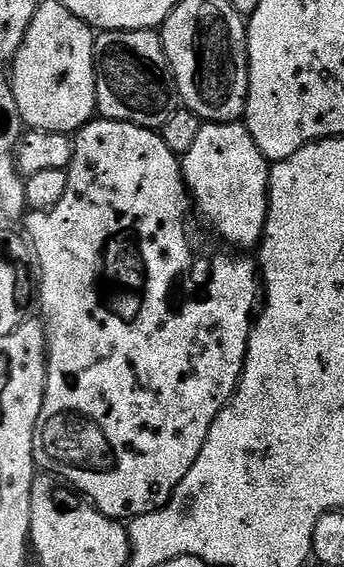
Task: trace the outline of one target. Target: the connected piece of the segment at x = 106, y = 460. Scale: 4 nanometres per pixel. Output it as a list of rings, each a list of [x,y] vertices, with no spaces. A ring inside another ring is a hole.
[[[100,117],[88,122],[74,135],[73,141],[75,155],[66,169],[69,188],[61,204],[52,210],[31,210],[25,218],[26,237],[34,257],[39,257],[37,306],[43,309],[41,318],[48,332],[47,387],[33,436],[33,456],[40,471],[58,476],[82,497],[84,494],[87,497],[84,499],[106,518],[130,520],[157,512],[170,500],[177,484],[185,480],[189,468],[193,468],[197,456],[201,456],[213,420],[217,420],[221,408],[225,408],[239,387],[256,313],[255,297],[261,294],[261,278],[256,263],[252,259],[251,263],[247,256],[234,258],[231,254],[219,254],[208,266],[203,262],[195,266],[195,250],[187,239],[187,212],[191,210],[191,198],[183,179],[180,155],[174,154],[169,144],[165,144],[162,133]]]

